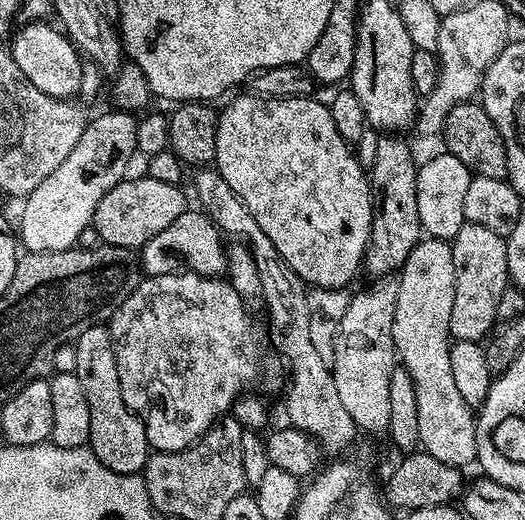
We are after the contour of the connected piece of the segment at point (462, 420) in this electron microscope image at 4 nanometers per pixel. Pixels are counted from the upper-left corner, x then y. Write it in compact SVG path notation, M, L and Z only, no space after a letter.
M424 237L408 253L397 276L396 317L392 317L392 337L396 359L416 385L416 414L420 424L420 447L426 454L466 469L478 458L475 412L460 397L452 378L450 322L452 297L456 289L456 269L452 246L445 239Z

